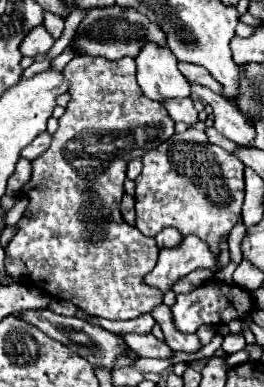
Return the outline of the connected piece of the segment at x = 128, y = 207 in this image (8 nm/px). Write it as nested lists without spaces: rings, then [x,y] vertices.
[[[124,194],[122,202],[120,202],[120,212],[122,212],[122,218],[126,224],[134,226],[134,220],[136,220],[136,214],[134,214],[134,198]]]

